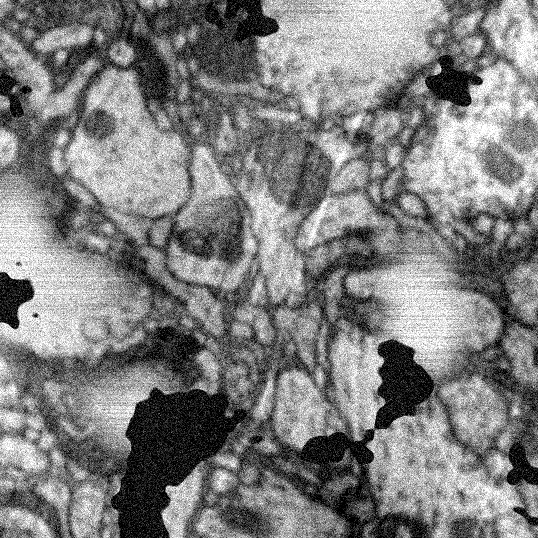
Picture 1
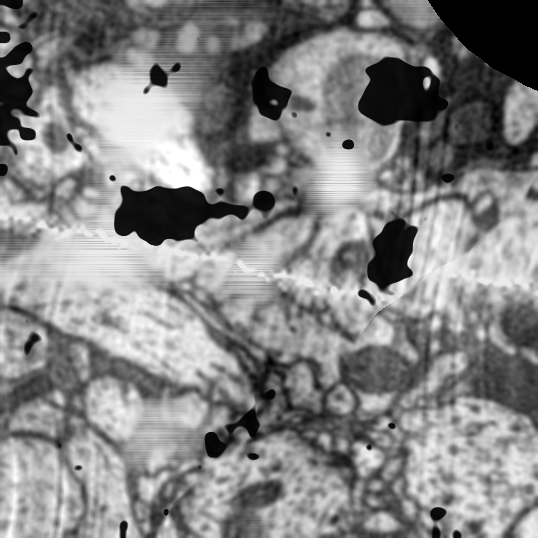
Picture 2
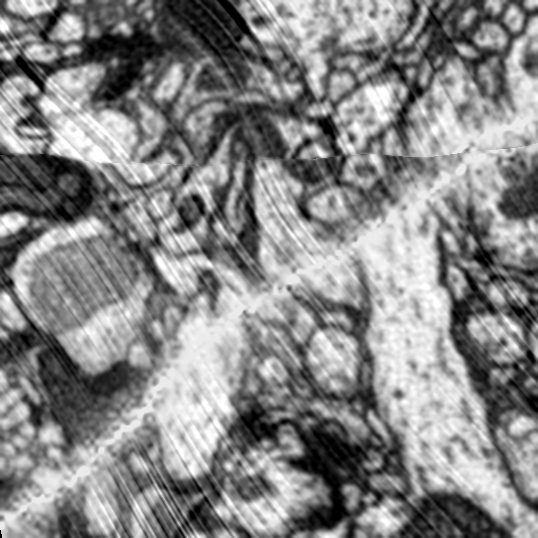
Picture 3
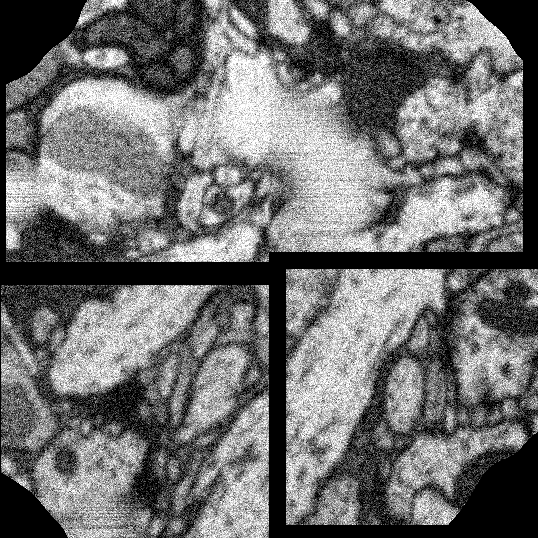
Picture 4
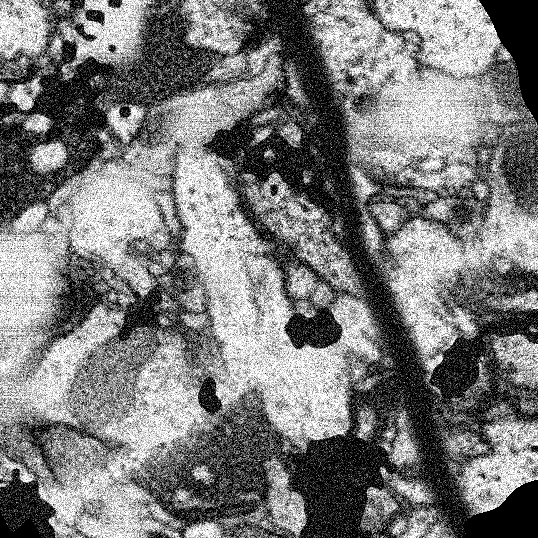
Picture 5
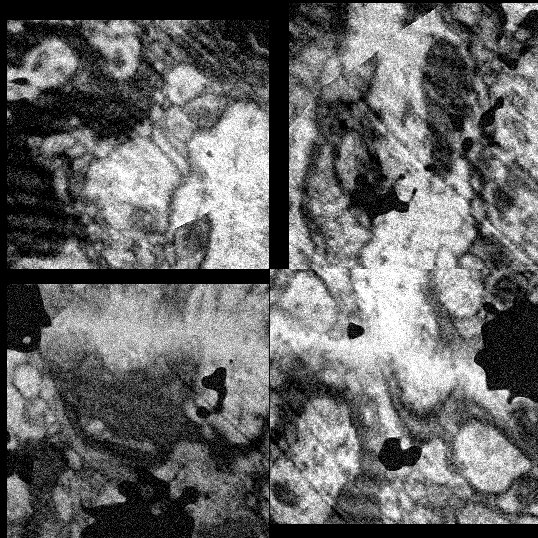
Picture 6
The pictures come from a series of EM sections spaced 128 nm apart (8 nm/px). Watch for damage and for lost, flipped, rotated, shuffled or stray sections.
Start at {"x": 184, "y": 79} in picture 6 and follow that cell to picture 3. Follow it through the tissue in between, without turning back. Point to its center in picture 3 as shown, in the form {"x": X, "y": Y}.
{"x": 170, "y": 83}

